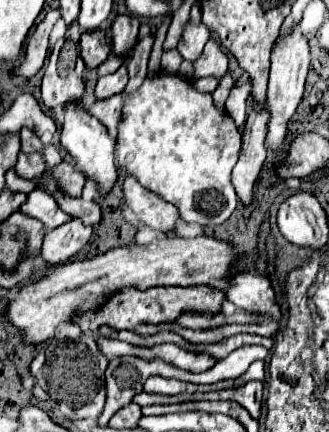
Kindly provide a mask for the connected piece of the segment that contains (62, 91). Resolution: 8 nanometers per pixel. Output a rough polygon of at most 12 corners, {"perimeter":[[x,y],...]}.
{"perimeter":[[64,41],[48,57],[42,103],[64,109],[84,95],[84,63],[78,59],[68,77],[58,75]]}

